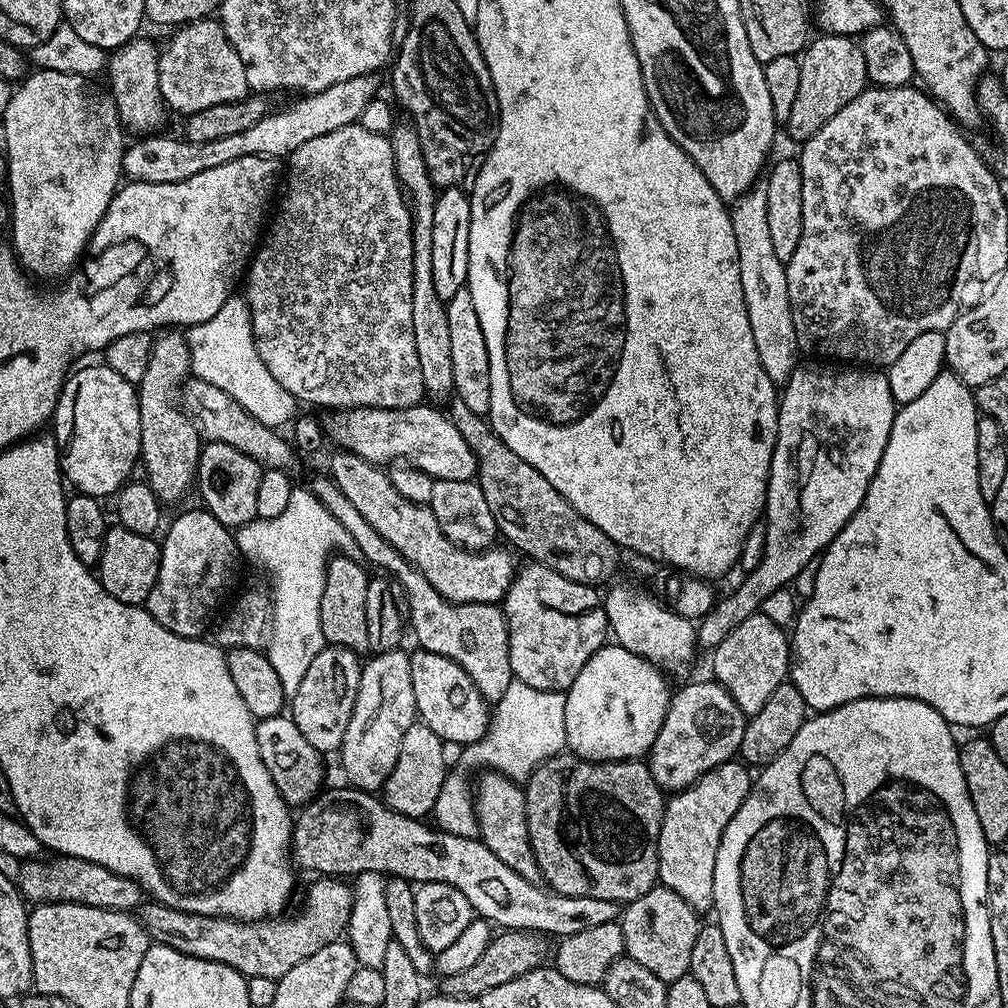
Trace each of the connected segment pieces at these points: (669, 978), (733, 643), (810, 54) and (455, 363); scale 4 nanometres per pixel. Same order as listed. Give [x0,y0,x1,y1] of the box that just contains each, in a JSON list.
[[622,886,702,985],[711,610,790,717],[786,34,870,142],[446,286,490,418]]

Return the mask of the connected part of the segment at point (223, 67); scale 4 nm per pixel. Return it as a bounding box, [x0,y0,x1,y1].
[158,18,249,108]

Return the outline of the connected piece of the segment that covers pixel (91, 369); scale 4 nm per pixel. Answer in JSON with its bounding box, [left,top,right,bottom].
[54,362,142,498]

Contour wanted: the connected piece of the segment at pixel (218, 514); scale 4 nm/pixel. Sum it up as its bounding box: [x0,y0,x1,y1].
[196,440,261,530]

